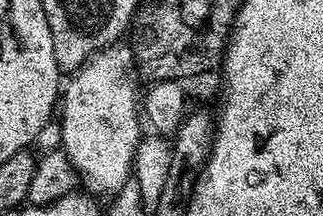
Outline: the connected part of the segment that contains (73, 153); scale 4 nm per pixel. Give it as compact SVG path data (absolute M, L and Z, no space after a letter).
M115 42L95 52L67 79L70 80L67 84L65 81L60 92L61 151L81 180L96 190L109 192L131 179L135 152L144 135L140 123L140 88L138 92L134 85L134 50L129 43L122 43Z

